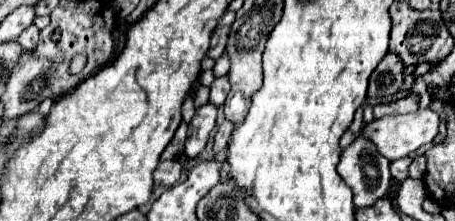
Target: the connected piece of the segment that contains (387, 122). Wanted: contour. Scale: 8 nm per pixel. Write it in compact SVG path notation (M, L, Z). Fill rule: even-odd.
M430 109L408 115L386 115L362 127L362 135L376 145L382 157L390 161L414 153L418 147L430 143L436 133L438 115Z

